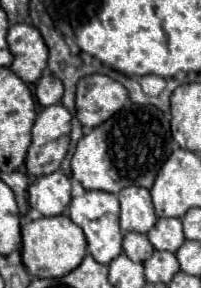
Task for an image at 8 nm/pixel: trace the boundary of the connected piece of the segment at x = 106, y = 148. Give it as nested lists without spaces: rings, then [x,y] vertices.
[[[133,102],[127,104],[137,108],[127,106],[119,110],[113,118],[93,128],[77,142],[75,154],[71,158],[71,172],[73,178],[79,180],[85,190],[103,190],[117,194],[131,184],[151,188],[155,174],[173,150],[169,120],[161,110],[157,110],[155,106],[143,108],[141,104]]]

